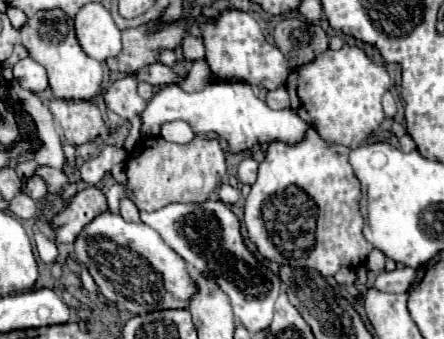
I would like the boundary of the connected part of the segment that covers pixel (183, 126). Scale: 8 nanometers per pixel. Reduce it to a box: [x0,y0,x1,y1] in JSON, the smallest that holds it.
[160,120,194,144]

